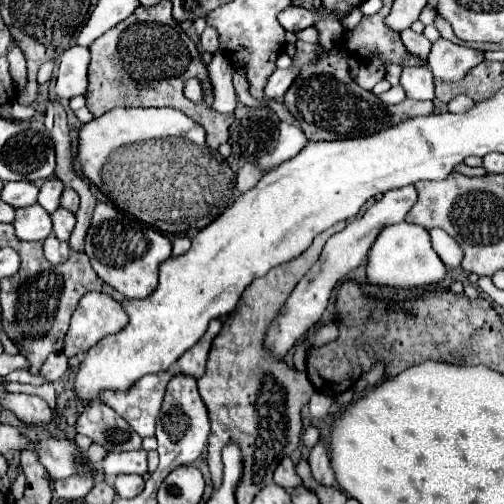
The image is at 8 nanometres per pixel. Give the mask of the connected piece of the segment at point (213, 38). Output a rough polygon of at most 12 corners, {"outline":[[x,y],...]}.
{"outline":[[207,26],[200,39],[205,52],[219,47],[218,34]]}

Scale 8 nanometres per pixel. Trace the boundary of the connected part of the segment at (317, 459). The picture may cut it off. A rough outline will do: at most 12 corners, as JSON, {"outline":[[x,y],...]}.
{"outline":[[320,440],[308,462],[318,482],[336,484],[330,452]]}

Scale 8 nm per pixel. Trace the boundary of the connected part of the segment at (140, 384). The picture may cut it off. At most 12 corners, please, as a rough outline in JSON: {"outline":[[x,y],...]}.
{"outline":[[174,368],[146,374],[124,392],[102,390],[142,438],[154,436]]}

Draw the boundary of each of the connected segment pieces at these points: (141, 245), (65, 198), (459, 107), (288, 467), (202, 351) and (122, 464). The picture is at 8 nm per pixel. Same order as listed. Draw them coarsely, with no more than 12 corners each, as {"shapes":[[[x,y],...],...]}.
{"shapes":[[[98,202],[84,252],[126,298],[158,286],[172,244]],[[64,188],[62,204],[66,210],[76,212],[80,198],[74,190]],[[466,96],[448,102],[450,112],[466,112],[474,102]],[[290,458],[274,470],[274,482],[286,490],[302,486]],[[220,320],[178,360],[180,374],[196,380],[204,374],[206,358]],[[146,450],[108,452],[106,476],[148,472]]]}

